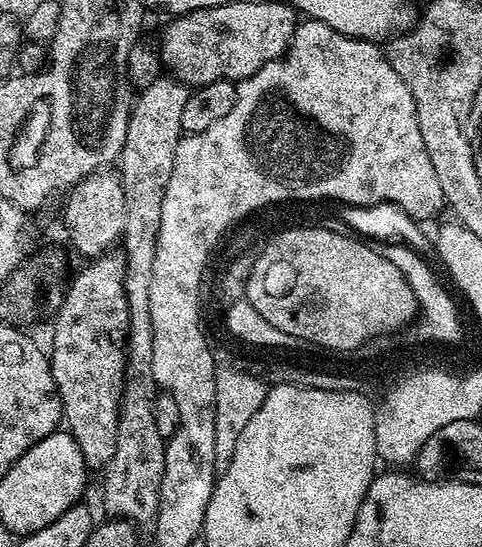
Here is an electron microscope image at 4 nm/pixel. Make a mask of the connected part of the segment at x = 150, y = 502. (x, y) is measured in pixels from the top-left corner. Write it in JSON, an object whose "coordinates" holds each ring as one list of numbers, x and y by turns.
{"coordinates":[[163,75,155,83,151,83,151,87,140,90,136,94,133,110,129,113,129,122,127,123,127,139,123,139,123,151,119,158,119,176,121,178,121,186,123,187,123,199,125,200,125,232,123,234,123,256,125,258,125,294,127,295,127,307,129,308,129,335,127,338,127,360,125,362,125,382,123,383,123,391,121,392,121,414,117,420,117,442,115,443,115,455,110,459,107,468,104,470,105,476,105,509,110,518,120,519,122,521,132,521,138,527,144,525,152,526,157,519,157,508,159,507,159,491,163,483,163,467,165,466,165,443,166,438,159,435,159,431,155,428,155,411,153,410,153,401,158,395,159,386,157,380,153,378,153,328,151,327,151,317,149,315,149,295,151,293,151,271,155,261,155,247,157,246,157,235,159,233,159,223,163,215,163,195,167,191,167,179,171,179,171,167,175,163,175,147,182,139,181,124,179,118,183,116,183,107,187,103,190,90,182,85,180,81,172,76]]}

